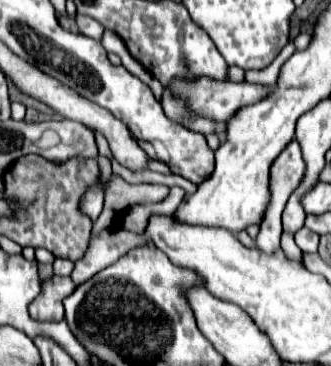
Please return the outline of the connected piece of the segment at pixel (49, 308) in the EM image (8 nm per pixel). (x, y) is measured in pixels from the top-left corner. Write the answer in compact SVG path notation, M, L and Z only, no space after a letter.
M53 276L41 282L41 294L29 304L29 312L33 320L49 320L61 322L65 318L63 298L75 290L75 282L71 278Z

